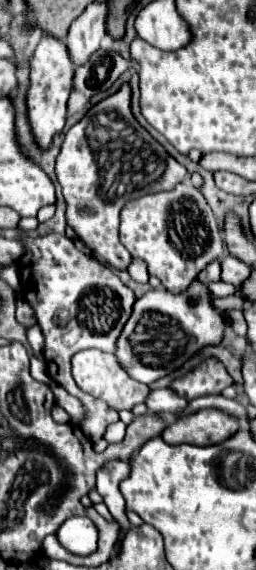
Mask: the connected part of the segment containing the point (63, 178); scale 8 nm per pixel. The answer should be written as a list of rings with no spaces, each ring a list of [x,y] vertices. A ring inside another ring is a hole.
[[[128,84],[90,108],[88,114],[66,132],[56,158],[56,176],[68,204],[68,224],[98,260],[122,270],[126,270],[132,256],[118,240],[120,210],[134,198],[170,190],[170,186],[182,182],[186,174],[186,168],[168,156],[168,152],[134,120]]]

